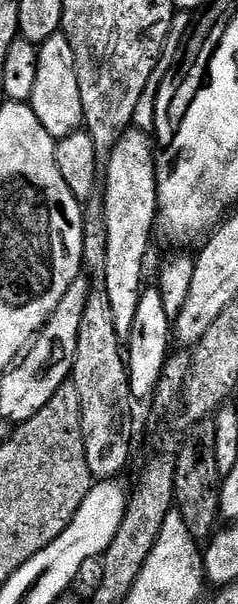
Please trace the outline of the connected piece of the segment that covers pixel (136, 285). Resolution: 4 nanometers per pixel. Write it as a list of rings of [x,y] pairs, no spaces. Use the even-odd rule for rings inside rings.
[[[139,129],[125,131],[110,150],[114,153],[114,159],[106,159],[110,164],[110,191],[102,191],[104,227],[110,227],[110,247],[106,247],[104,284],[110,297],[116,333],[124,337],[134,325],[134,313],[138,313],[144,254],[148,251],[148,238],[151,237],[152,231],[154,235],[156,224],[156,155],[153,140]],[[110,203],[118,203],[118,209],[126,207],[130,211],[116,211],[116,205],[110,207]]]

